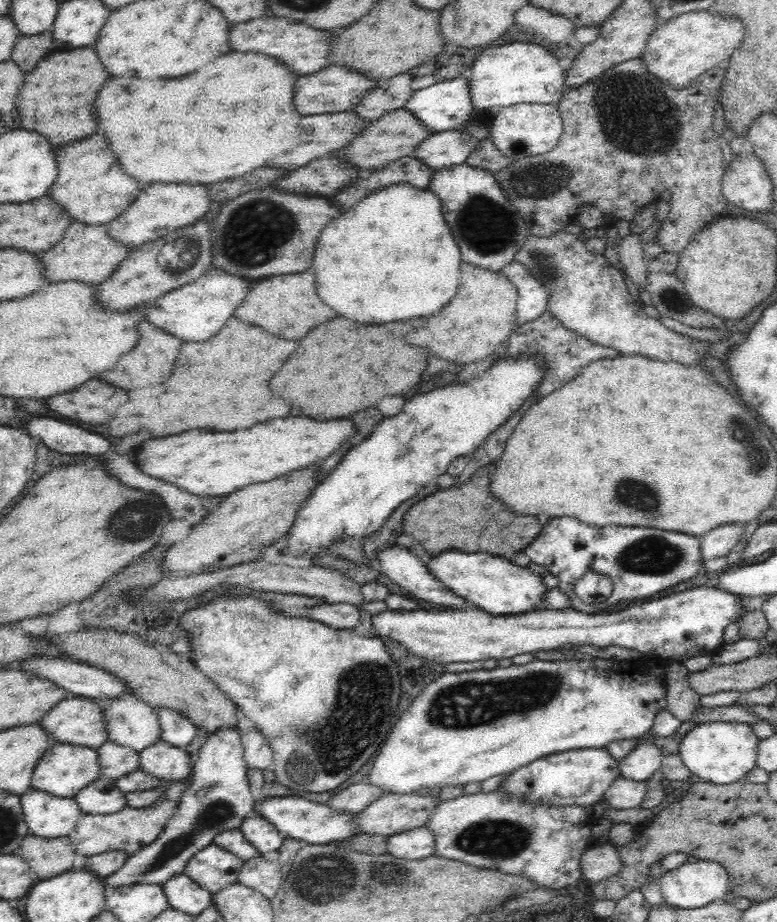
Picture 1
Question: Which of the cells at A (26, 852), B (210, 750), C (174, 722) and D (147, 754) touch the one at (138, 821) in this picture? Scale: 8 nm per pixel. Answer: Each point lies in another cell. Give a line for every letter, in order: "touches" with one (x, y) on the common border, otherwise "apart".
A: touches (71, 845)
B: touches (167, 821)
C: apart
D: touches (177, 780)

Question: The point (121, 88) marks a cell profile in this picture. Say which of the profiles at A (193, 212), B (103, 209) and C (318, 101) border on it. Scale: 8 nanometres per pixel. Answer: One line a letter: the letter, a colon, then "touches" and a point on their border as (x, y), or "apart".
A: touches (173, 182)
B: touches (118, 159)
C: touches (293, 98)

